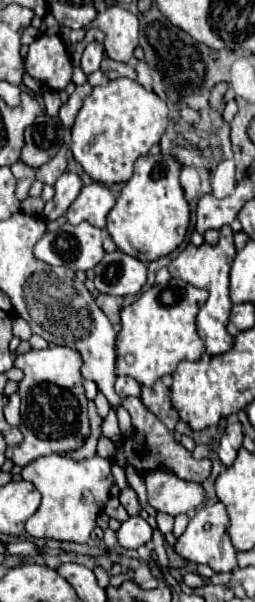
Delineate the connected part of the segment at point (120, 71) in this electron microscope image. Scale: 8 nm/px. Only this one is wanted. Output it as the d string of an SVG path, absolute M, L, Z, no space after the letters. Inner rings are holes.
M106 57L104 65L102 65L102 73L108 77L108 79L118 79L118 77L128 77L128 79L136 79L136 71L126 65L126 63L116 63L112 59Z

